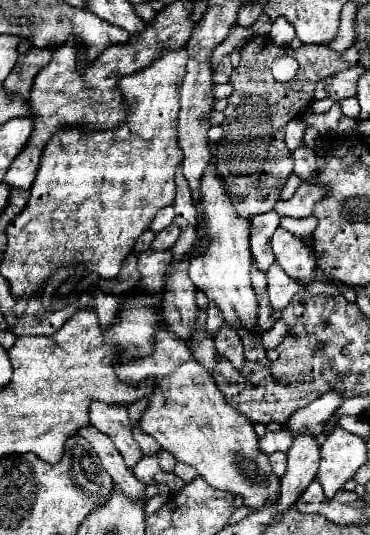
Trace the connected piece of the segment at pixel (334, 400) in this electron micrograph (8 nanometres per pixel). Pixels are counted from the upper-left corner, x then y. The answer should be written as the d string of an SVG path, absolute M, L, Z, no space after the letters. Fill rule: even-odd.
M331 390L331 392L323 394L319 400L311 402L307 408L301 408L299 414L291 416L291 420L287 420L285 426L293 434L303 432L303 430L321 434L325 430L325 424L329 422L329 418L341 408L341 404L343 404L343 392Z

